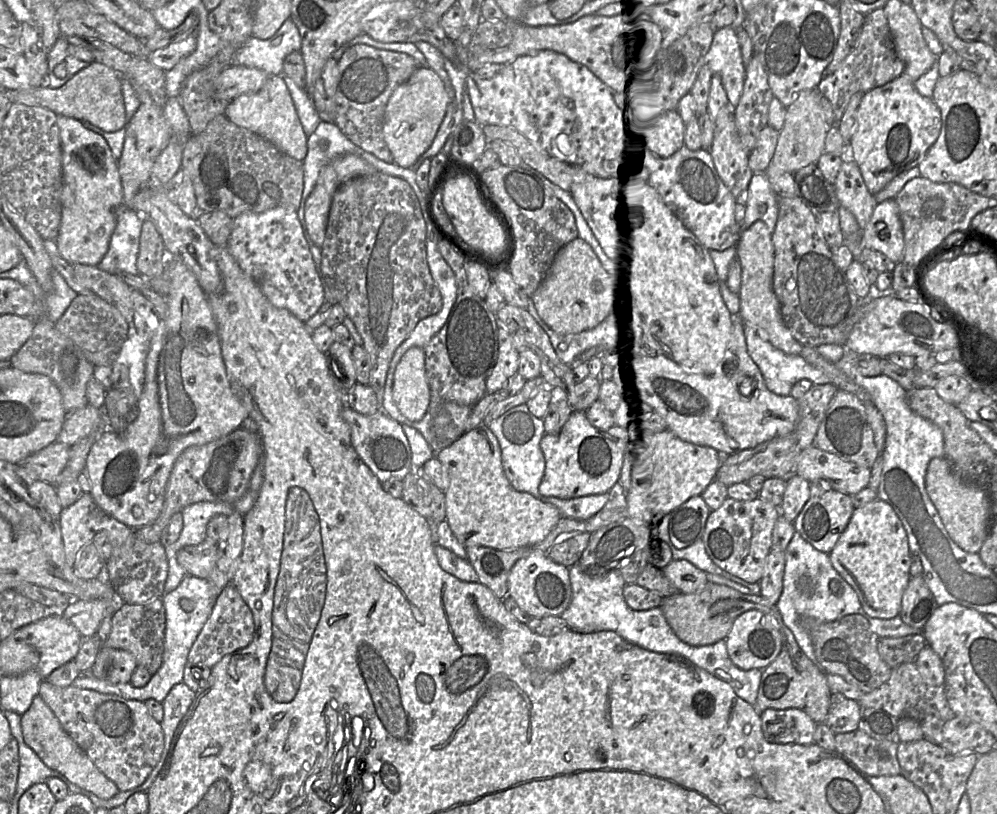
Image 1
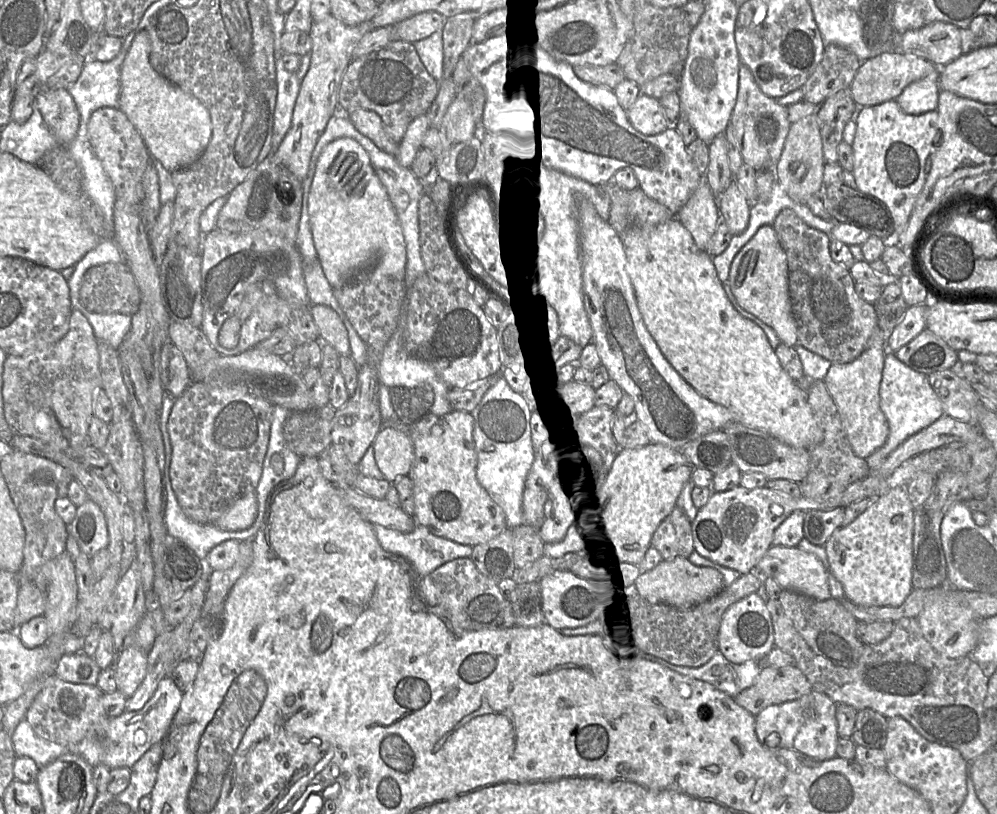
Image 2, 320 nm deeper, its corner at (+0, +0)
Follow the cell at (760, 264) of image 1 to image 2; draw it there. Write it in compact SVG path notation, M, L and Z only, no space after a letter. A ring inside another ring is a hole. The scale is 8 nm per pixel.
M760 226L755 235L739 250L730 267L728 284L738 304L770 326L781 343L791 347L798 344L789 293L787 257L772 226Z

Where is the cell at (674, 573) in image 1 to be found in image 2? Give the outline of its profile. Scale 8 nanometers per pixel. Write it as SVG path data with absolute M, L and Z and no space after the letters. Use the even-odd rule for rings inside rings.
M662 444L618 448L593 499L576 521L579 530L589 543L597 544L618 559L639 564L651 546L654 531L676 507L681 490L691 480L693 469L681 450Z

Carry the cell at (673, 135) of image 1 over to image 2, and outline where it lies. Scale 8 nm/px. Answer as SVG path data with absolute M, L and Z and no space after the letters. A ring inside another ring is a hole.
M642 93L626 112L631 125L646 136L660 134L670 126L659 101Z

